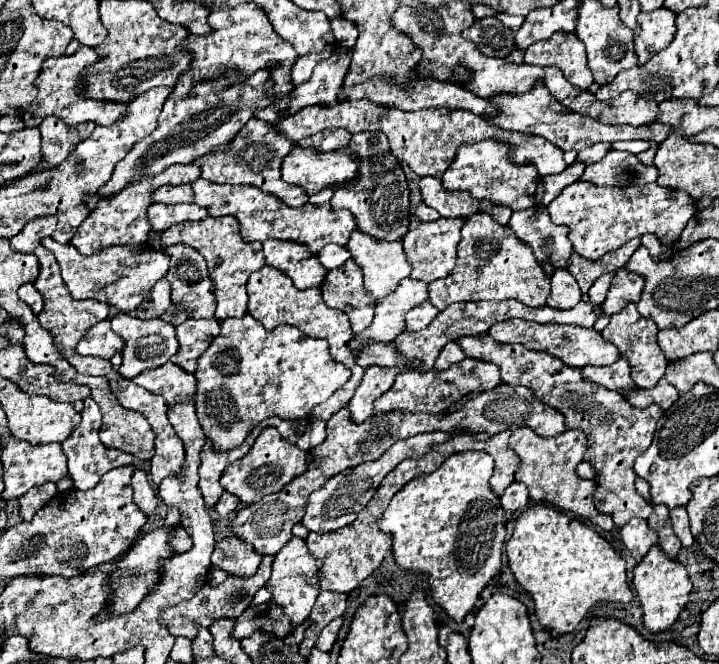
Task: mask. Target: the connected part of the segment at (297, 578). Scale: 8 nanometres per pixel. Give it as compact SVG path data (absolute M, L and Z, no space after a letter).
M295 536L287 542L287 546L283 546L283 550L279 550L279 554L273 560L273 574L267 580L265 588L273 594L273 602L277 606L283 606L283 612L291 618L291 622L295 622L295 626L299 622L305 622L315 604L315 598L319 594L319 580L317 580L319 568L321 562L309 554L305 540Z

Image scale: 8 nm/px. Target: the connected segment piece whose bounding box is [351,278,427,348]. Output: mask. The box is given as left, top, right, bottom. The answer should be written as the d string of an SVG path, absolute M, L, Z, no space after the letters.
M403 278L393 294L383 298L375 306L375 318L361 334L353 336L351 348L363 346L363 342L393 342L401 332L405 332L405 314L427 300L427 284Z

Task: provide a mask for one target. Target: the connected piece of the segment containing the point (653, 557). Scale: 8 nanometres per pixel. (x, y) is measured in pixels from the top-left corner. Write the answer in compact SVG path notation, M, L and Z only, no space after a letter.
M651 546L651 550L643 556L643 560L633 570L633 590L643 604L643 622L651 632L663 632L673 626L679 612L689 600L691 580L687 576L687 568L673 558L667 558L659 546Z

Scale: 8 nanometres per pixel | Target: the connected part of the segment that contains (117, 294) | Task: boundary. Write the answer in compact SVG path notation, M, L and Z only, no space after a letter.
M45 238L43 246L55 254L61 266L61 276L75 300L93 298L99 302L107 302L123 312L137 310L143 298L147 298L147 290L151 290L151 286L155 286L159 278L165 278L169 270L169 256L163 250L155 250L147 244L137 246L135 250L127 250L127 246L111 246L91 256L79 254L73 244L57 244L51 238Z

